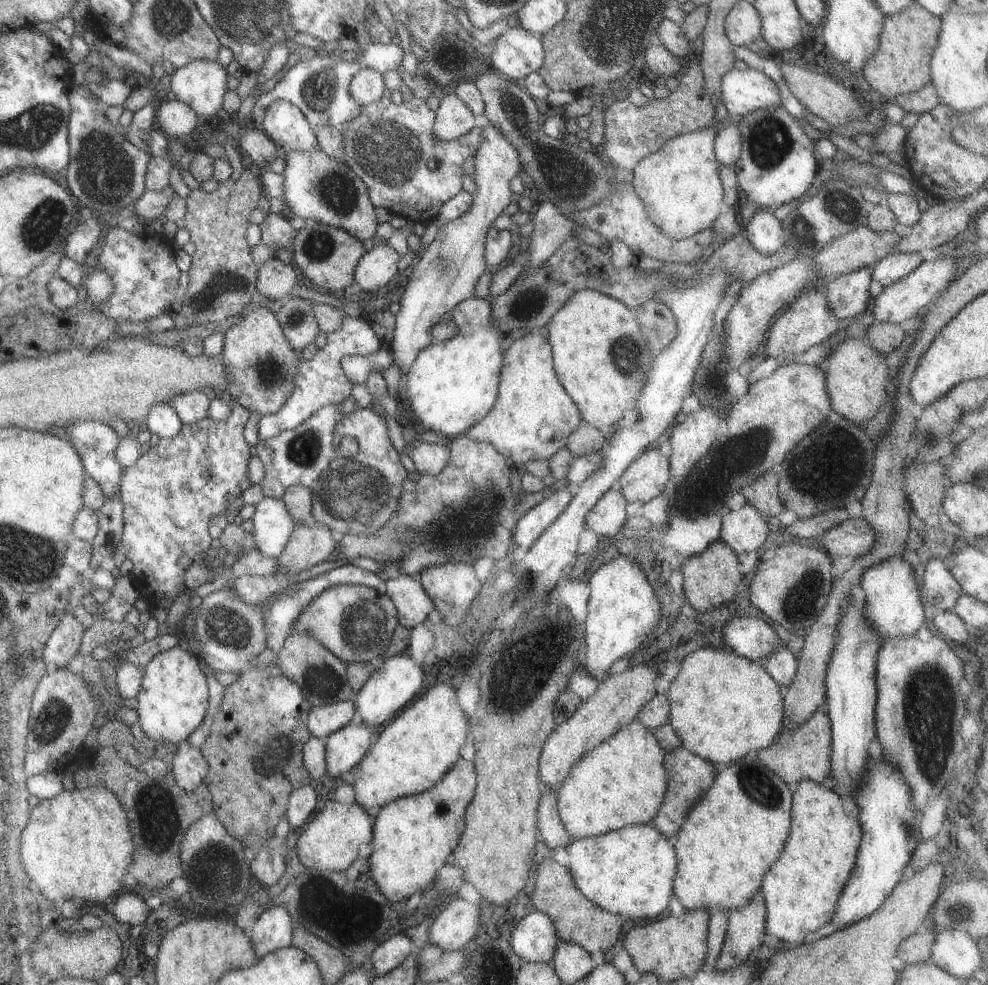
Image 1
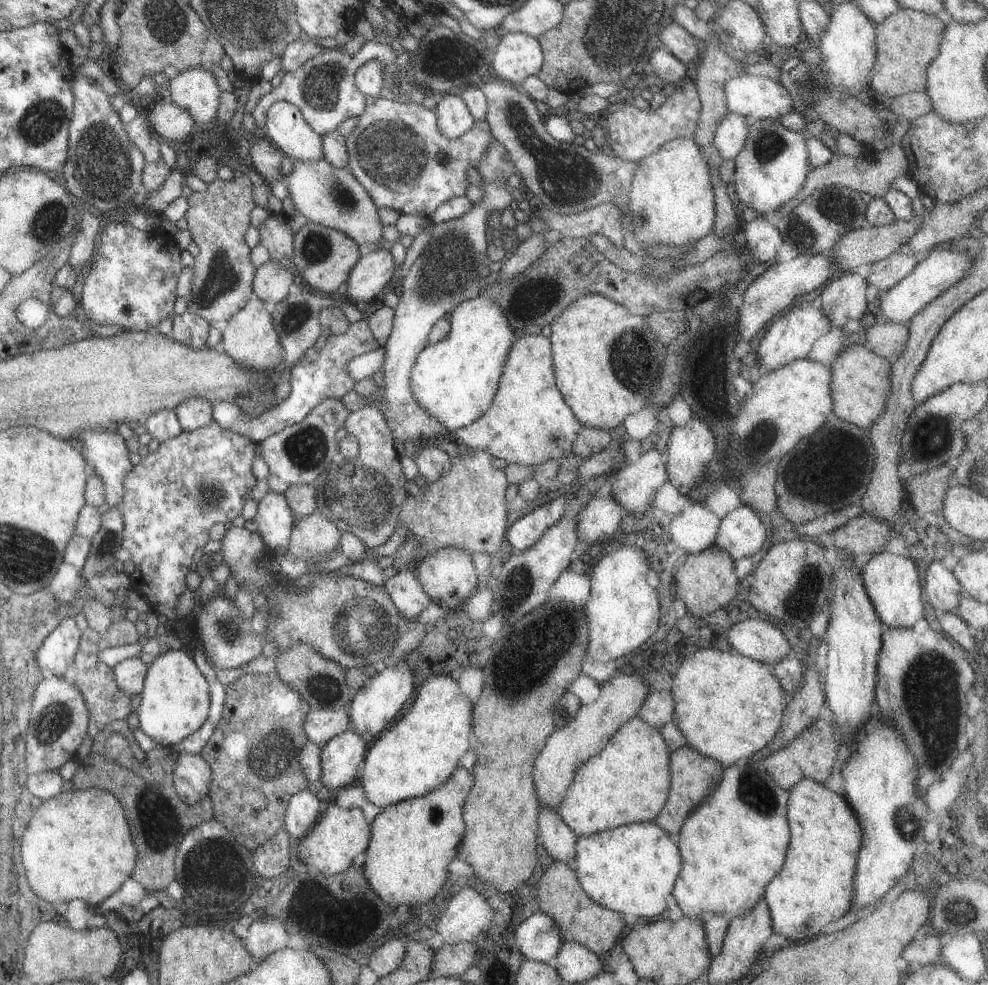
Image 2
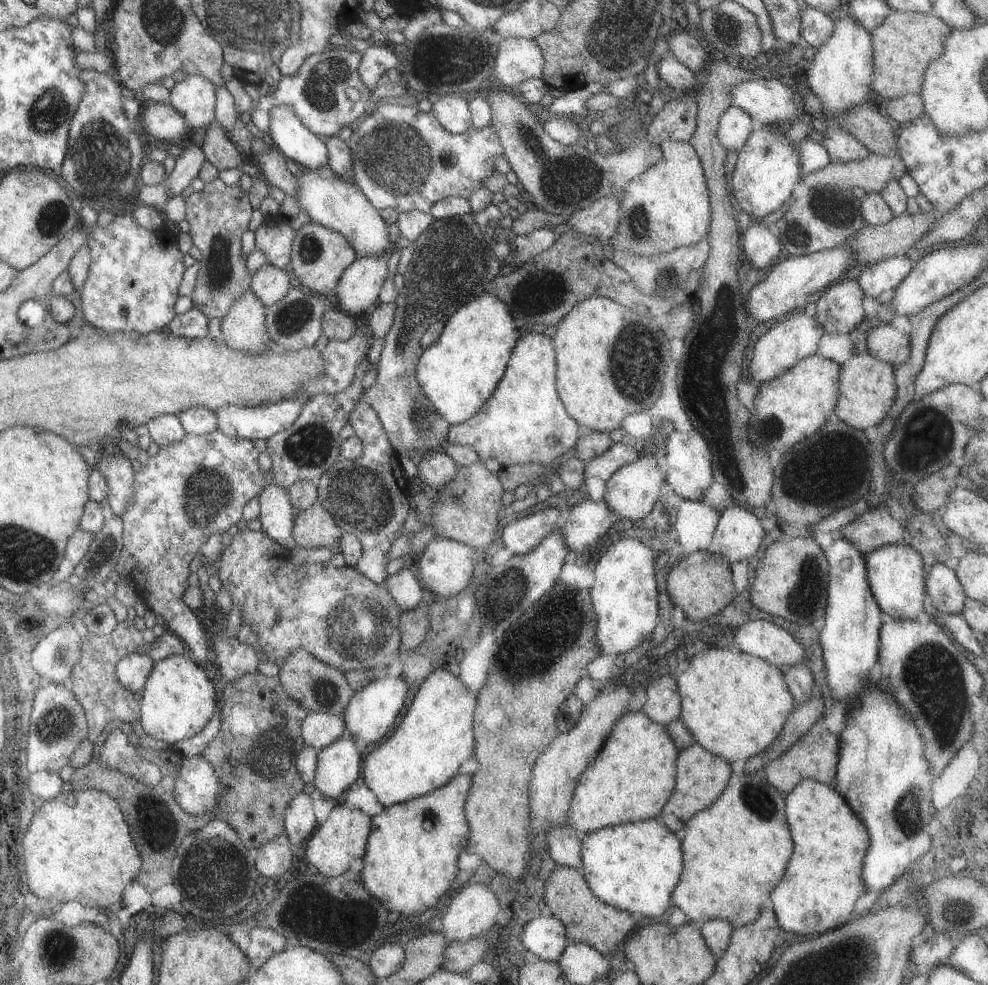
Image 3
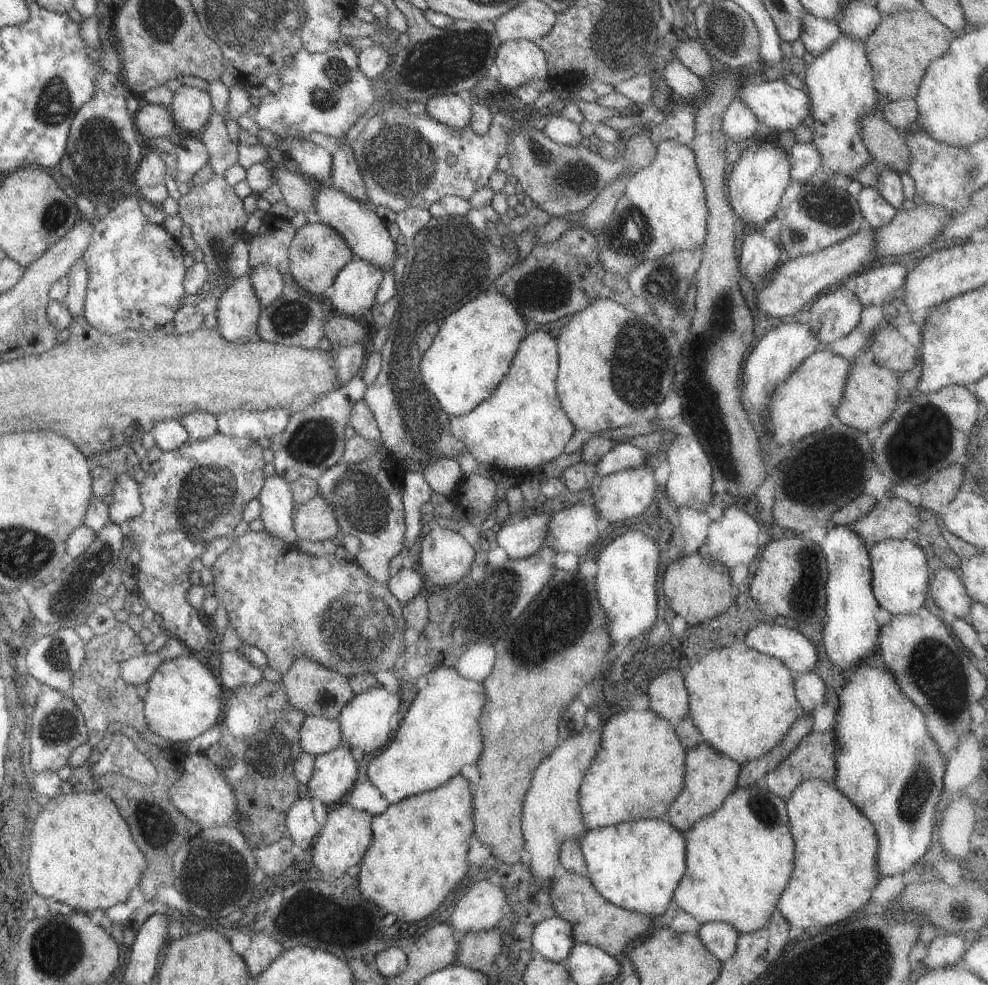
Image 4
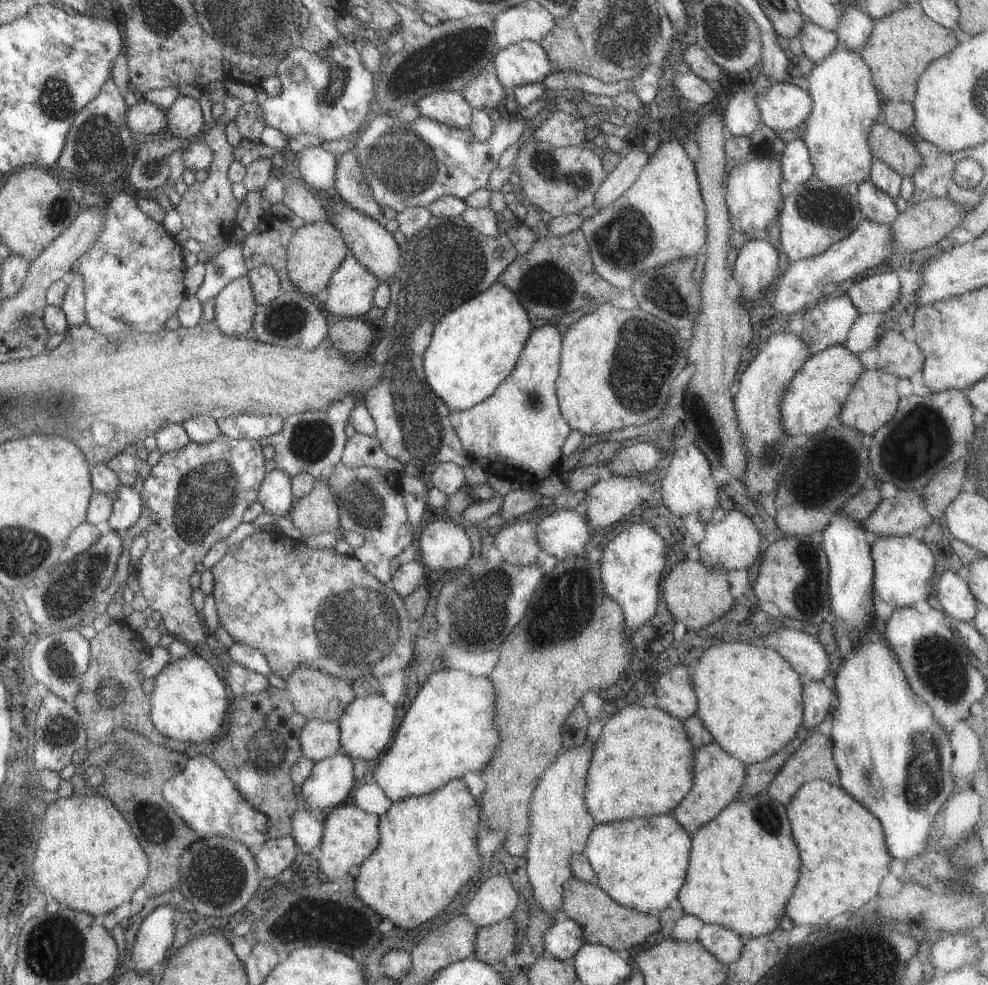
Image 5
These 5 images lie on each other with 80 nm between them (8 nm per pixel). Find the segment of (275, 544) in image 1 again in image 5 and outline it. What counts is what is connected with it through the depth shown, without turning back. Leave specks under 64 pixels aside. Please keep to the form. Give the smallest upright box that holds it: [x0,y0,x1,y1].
[256,468,301,541]

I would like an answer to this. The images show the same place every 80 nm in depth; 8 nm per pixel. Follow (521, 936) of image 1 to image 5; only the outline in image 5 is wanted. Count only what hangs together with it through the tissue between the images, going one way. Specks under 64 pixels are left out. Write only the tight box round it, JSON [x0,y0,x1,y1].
[541,915,585,962]

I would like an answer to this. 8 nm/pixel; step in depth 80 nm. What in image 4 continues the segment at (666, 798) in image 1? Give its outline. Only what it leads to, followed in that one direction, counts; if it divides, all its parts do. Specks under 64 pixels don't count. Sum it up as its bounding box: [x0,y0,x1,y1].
[661,717,741,832]

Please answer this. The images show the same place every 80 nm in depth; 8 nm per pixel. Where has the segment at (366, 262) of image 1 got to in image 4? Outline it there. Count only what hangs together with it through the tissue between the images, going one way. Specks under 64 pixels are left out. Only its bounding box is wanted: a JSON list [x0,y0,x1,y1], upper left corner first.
[325,259,383,320]

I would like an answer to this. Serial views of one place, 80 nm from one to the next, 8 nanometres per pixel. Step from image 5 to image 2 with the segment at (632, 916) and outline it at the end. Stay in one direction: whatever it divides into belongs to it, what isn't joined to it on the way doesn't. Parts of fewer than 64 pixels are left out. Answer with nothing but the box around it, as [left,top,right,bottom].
[536,861,625,955]

